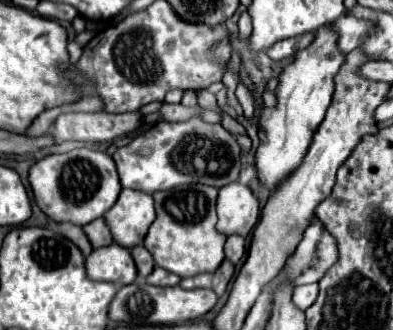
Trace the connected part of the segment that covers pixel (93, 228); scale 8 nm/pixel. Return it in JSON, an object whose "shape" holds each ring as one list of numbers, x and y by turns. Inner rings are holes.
{"shape":[[97,218,97,220,89,222,89,224,85,224,83,232,87,234,87,238,89,238,89,242,91,242,93,248,101,248,105,244,113,244,111,232,109,232,109,228,107,228,107,224,105,224,103,218]]}

